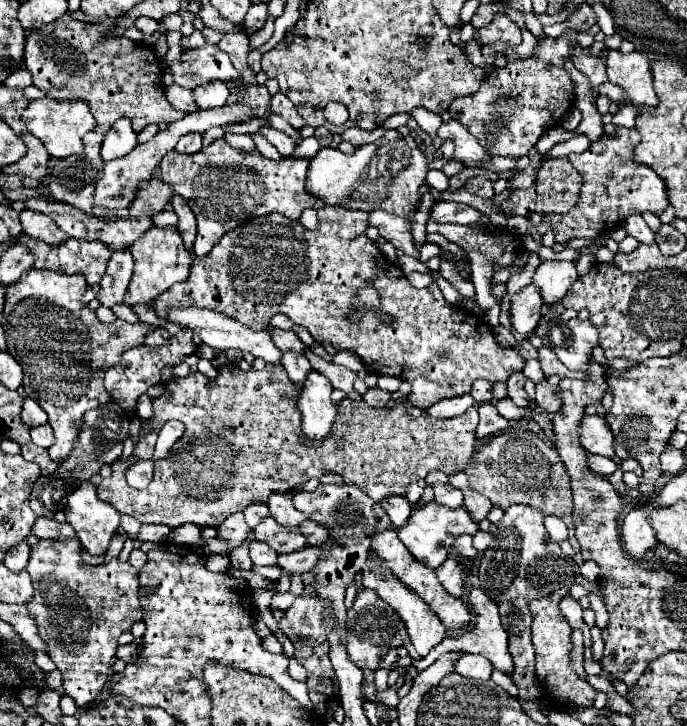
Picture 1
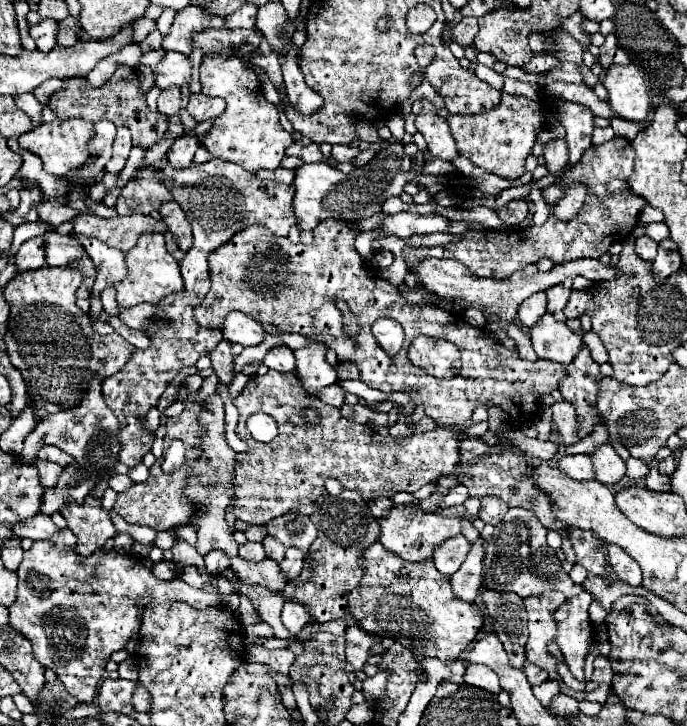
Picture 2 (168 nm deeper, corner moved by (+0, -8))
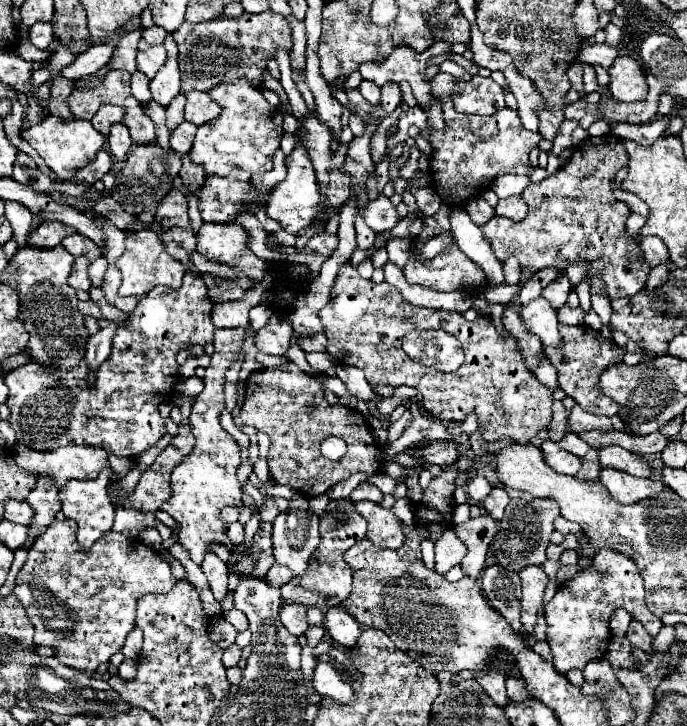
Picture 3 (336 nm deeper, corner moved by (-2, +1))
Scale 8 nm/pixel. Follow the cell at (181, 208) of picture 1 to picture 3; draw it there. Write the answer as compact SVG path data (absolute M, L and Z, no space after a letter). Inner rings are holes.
M172 188L172 192L168 192L168 196L158 206L156 222L166 226L166 228L190 224L190 220L188 220L188 200L178 188Z

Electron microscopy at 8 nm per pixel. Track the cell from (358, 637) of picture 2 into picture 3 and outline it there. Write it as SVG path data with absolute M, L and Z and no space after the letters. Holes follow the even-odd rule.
M328 608L324 616L324 628L332 640L338 644L352 648L360 636L360 624L342 608Z

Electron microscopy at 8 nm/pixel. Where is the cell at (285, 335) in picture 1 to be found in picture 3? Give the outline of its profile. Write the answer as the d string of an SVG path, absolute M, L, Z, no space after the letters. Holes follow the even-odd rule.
M271 273L267 274L259 284L258 288L250 288L244 292L242 298L232 300L232 302L220 302L214 304L212 308L212 324L216 324L218 328L244 328L248 326L248 312L250 308L254 308L262 296L264 290L268 290L274 282Z

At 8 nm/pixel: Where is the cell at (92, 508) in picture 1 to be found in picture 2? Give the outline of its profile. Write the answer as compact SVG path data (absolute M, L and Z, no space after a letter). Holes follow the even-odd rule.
M86 497L82 505L70 505L62 511L68 521L68 529L76 535L76 551L80 555L92 555L96 549L102 549L108 539L114 537L116 527L108 513L102 509L98 499Z

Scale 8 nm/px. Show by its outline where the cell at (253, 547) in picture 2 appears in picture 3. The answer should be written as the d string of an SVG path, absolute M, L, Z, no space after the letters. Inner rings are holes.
M240 522L224 524L224 530L226 530L226 534L228 534L228 538L230 538L230 542L232 542L234 546L242 544L242 540L244 540L244 526L242 526Z

